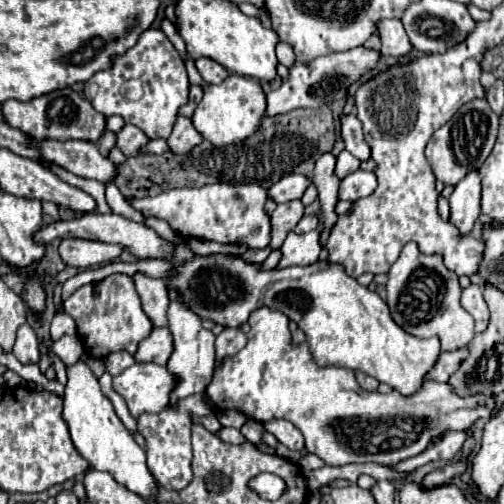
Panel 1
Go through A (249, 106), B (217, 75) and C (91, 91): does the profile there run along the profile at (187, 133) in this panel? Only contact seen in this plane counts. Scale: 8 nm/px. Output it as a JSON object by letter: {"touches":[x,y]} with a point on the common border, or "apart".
{"A":{"touches":[196,129]},"B":"apart","C":{"touches":[172,128]}}

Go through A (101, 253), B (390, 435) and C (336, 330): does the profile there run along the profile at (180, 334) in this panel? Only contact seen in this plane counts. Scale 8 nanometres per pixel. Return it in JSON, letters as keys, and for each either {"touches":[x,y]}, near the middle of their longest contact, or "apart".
{"A":"apart","B":{"touches":[210,380]},"C":{"touches":[185,302]}}

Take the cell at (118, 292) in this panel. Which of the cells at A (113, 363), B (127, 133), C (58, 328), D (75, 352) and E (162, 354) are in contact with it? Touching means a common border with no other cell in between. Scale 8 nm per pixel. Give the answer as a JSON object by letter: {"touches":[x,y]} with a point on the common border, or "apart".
{"A":{"touches":[118,351]},"B":"apart","C":{"touches":[73,320]},"D":{"touches":[81,343]},"E":{"touches":[143,340]}}

